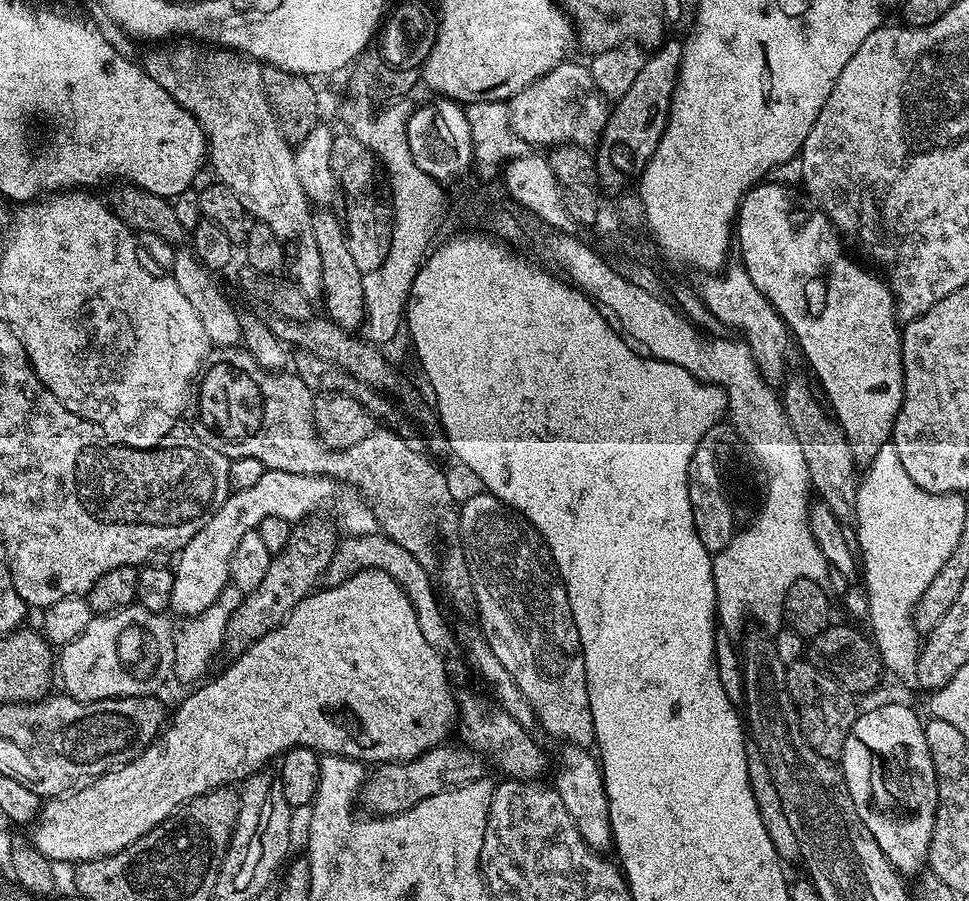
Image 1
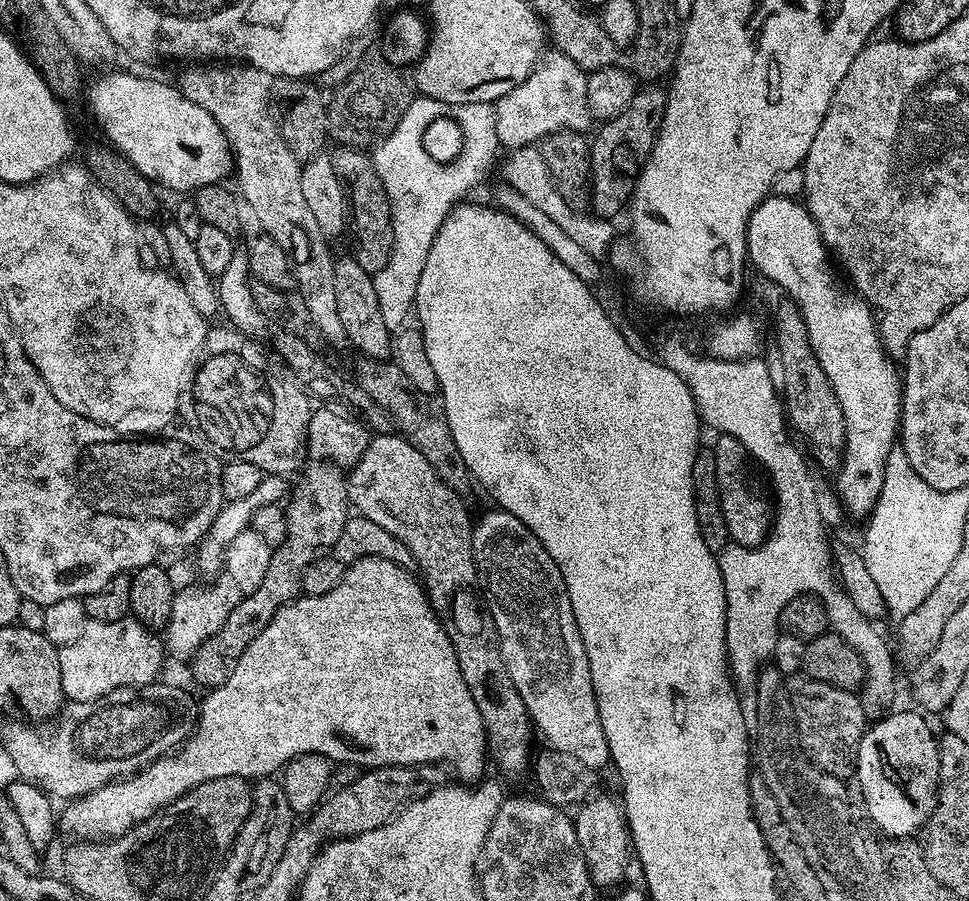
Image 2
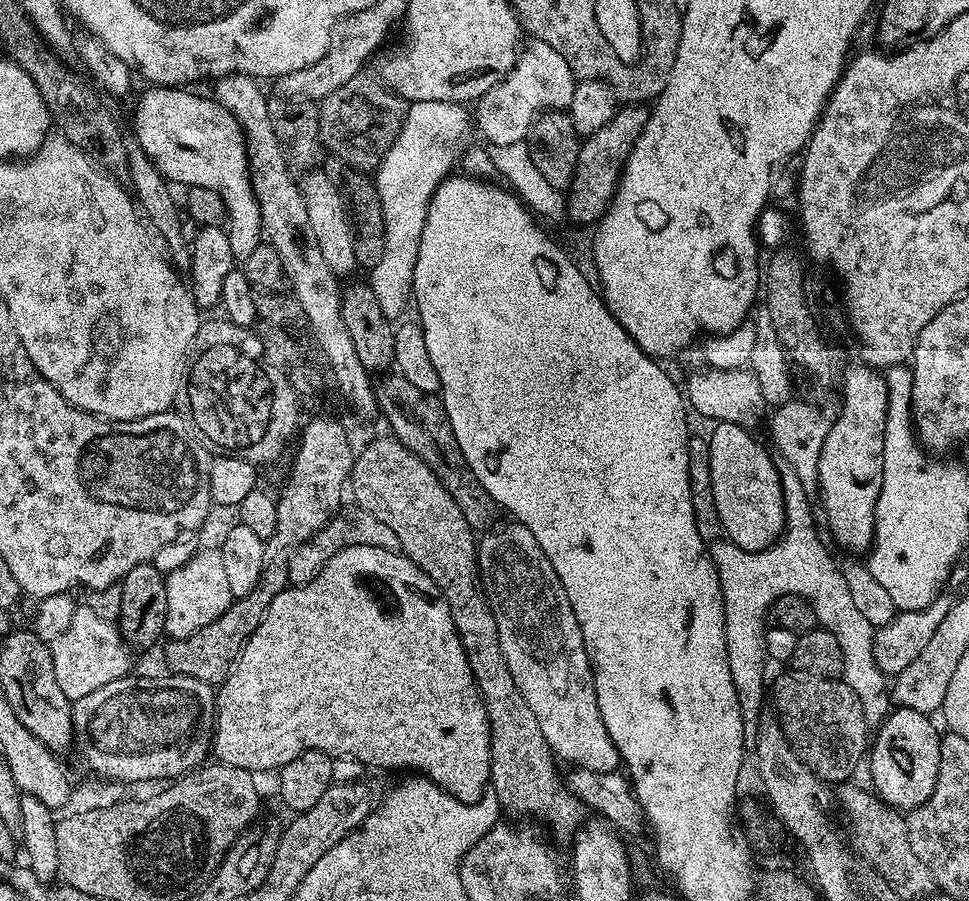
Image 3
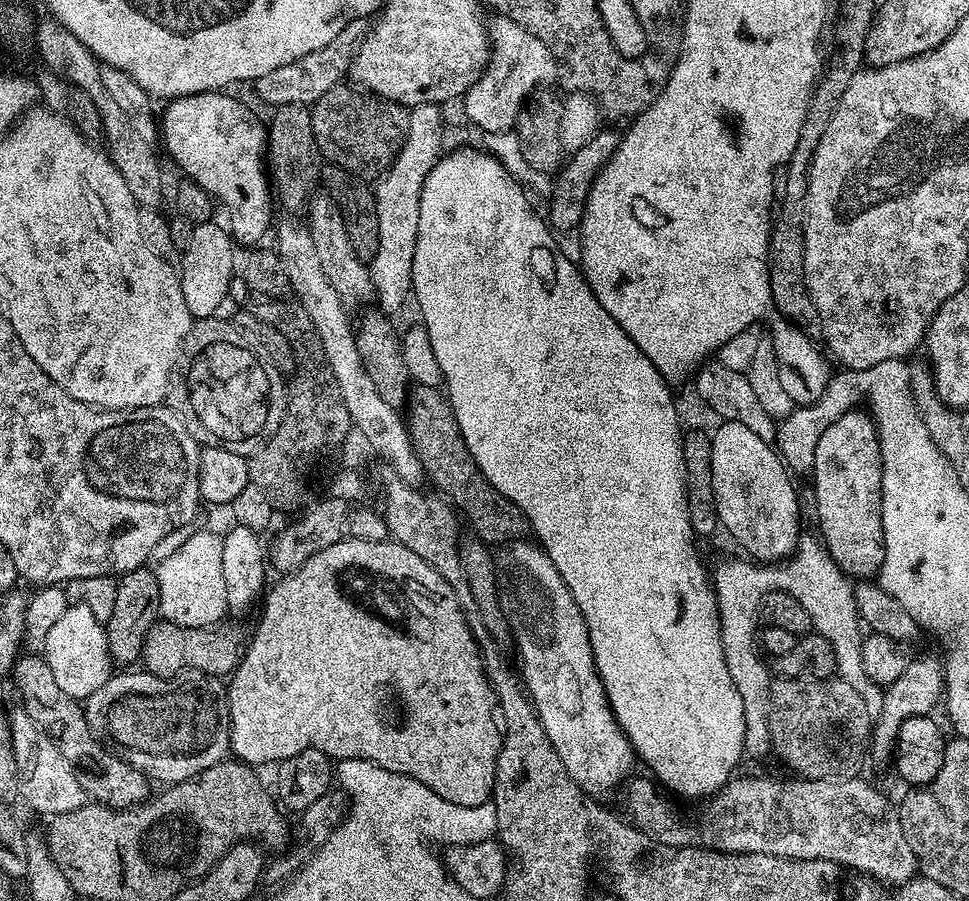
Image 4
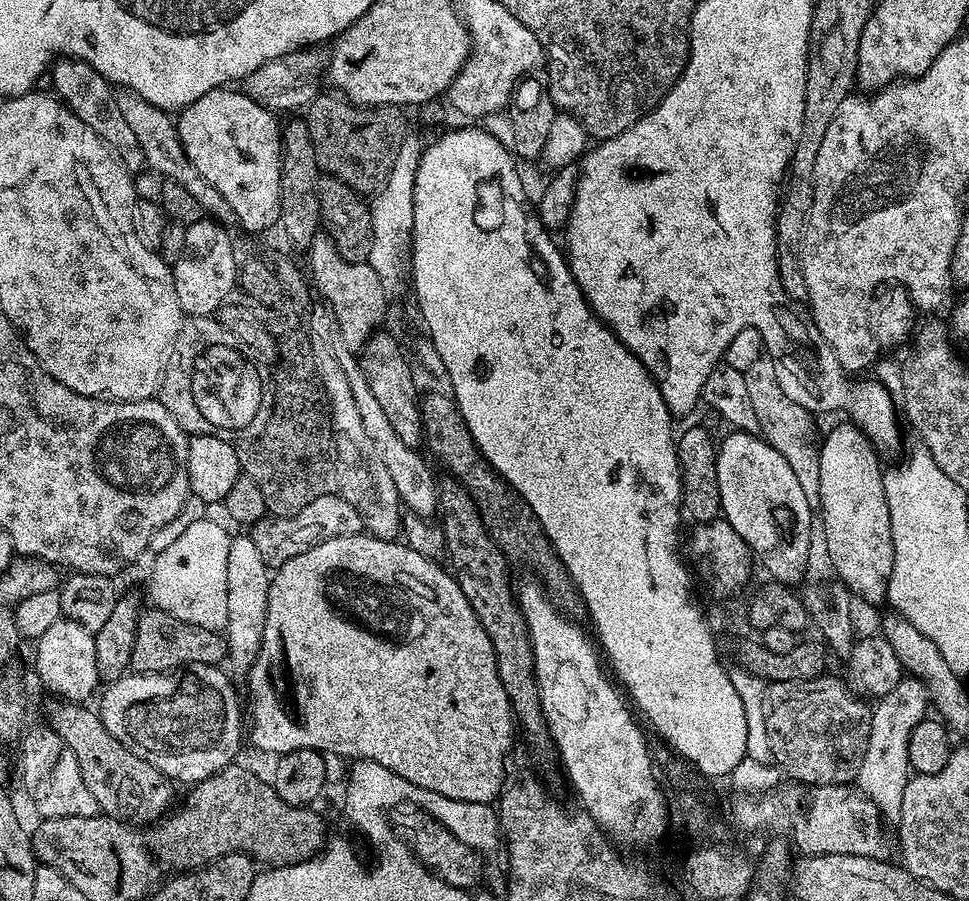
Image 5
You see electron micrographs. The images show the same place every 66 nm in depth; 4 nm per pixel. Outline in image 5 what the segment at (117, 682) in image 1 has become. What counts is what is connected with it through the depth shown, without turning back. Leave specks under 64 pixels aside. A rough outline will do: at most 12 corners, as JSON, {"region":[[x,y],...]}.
{"region":[[61,618],[35,641],[36,672],[84,702],[101,683],[94,635]]}

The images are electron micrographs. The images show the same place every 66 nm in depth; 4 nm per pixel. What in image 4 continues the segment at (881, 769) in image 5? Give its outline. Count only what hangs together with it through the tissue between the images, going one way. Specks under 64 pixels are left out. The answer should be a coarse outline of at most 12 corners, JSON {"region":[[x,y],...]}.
{"region":[[936,656],[909,659],[884,688],[871,759],[893,755],[902,722],[945,695]]}

